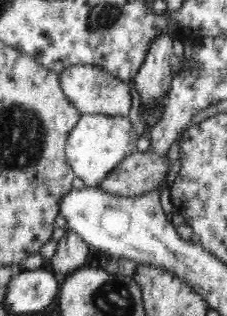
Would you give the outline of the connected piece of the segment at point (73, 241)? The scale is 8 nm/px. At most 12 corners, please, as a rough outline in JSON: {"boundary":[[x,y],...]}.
{"boundary":[[69,231],[50,259],[69,275],[88,263],[90,246]]}

